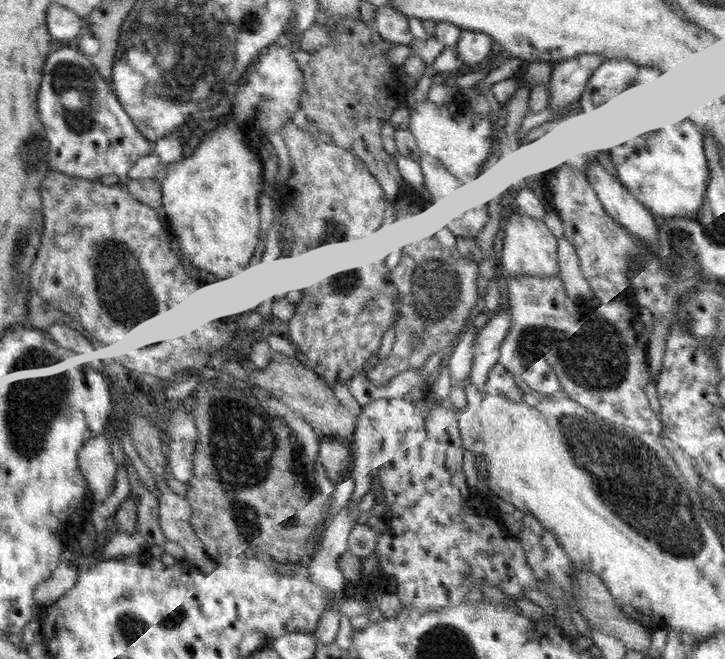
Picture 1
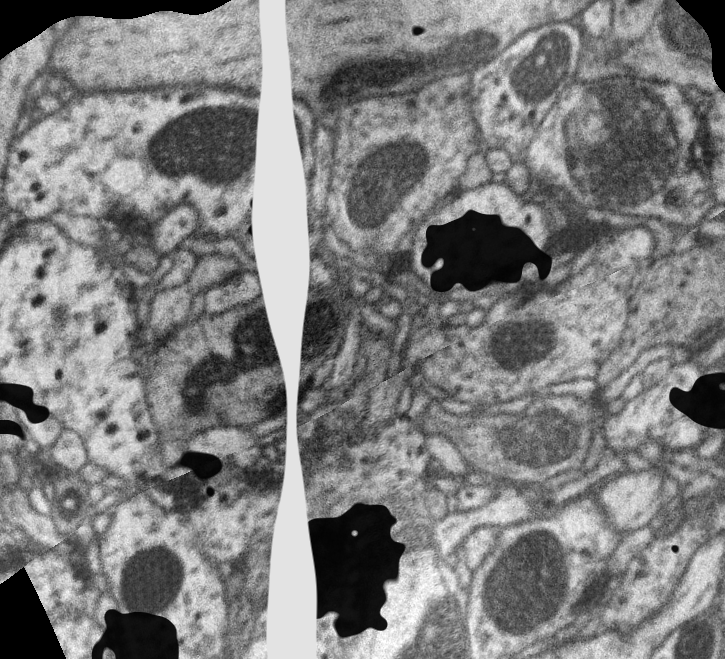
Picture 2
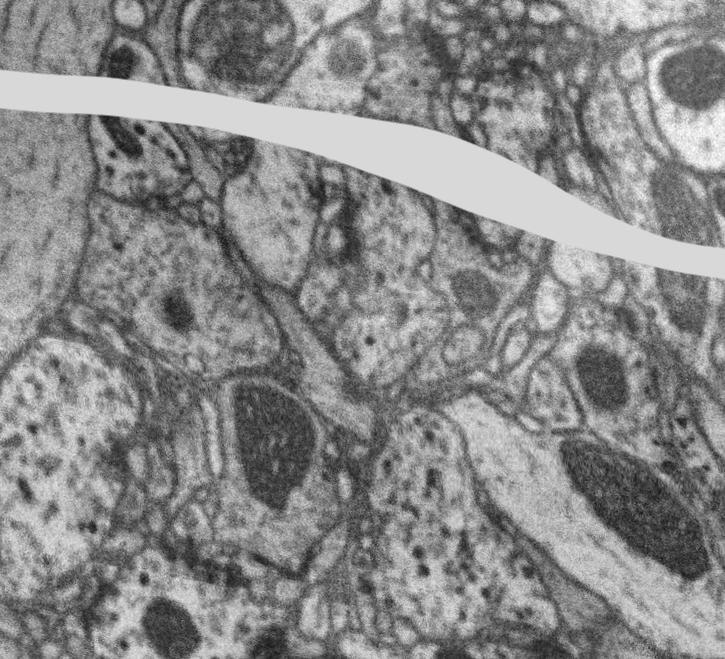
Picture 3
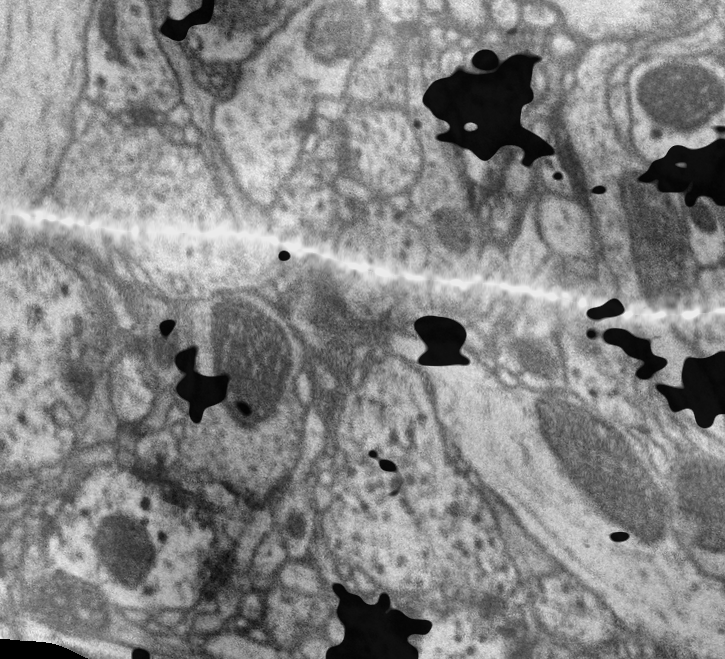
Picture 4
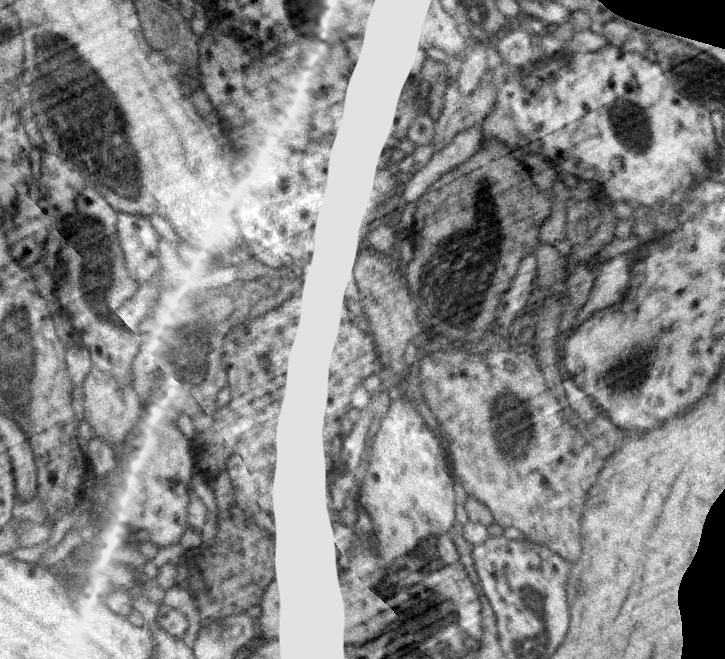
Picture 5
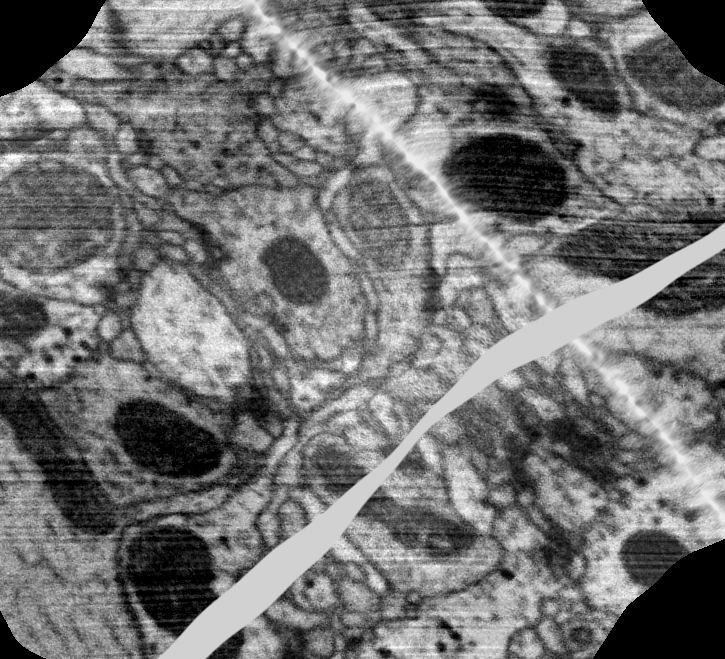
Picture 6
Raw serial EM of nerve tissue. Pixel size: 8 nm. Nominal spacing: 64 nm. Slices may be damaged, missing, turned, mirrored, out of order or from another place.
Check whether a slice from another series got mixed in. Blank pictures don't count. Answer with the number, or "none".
none

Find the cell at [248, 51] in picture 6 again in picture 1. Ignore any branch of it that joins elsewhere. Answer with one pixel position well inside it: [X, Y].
[472, 47]

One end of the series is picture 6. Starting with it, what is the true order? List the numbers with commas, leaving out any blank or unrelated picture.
6, 2, 1, 5, 3, 4

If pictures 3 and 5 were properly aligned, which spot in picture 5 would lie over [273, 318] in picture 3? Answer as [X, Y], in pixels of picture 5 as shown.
[419, 391]

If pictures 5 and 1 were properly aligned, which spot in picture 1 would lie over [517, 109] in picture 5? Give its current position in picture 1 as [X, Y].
[272, 592]

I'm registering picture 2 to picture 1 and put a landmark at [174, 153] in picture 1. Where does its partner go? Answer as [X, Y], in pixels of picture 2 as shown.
[520, 179]

